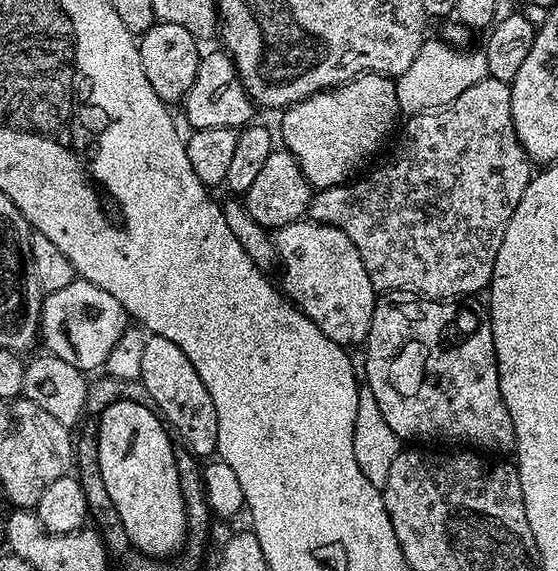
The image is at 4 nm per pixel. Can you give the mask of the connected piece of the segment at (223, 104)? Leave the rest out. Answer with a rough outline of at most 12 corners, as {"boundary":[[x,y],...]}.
{"boundary":[[206,50],[183,100],[193,131],[241,129],[255,104],[232,55]]}

